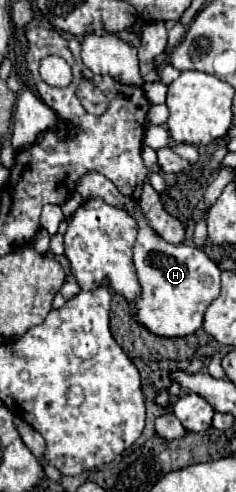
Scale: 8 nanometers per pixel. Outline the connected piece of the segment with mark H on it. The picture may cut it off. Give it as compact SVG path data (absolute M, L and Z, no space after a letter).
M86 174L80 178L76 192L82 196L82 200L88 198L102 198L106 204L116 206L136 218L138 222L138 238L134 244L134 268L140 282L140 296L136 302L132 302L132 316L134 320L146 328L148 332L156 336L188 336L202 328L204 324L204 312L206 308L220 296L220 268L196 246L186 244L170 244L166 242L148 222L142 208L130 200L124 198L118 188L104 178L102 174Z

